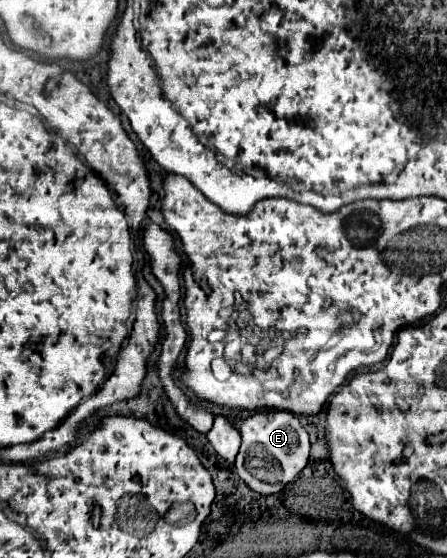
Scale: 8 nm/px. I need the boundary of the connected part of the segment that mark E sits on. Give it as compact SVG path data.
M262 409L252 413L242 425L242 447L236 457L236 473L258 495L280 493L290 481L294 481L308 463L310 441L308 433L296 419L296 415L280 409Z

